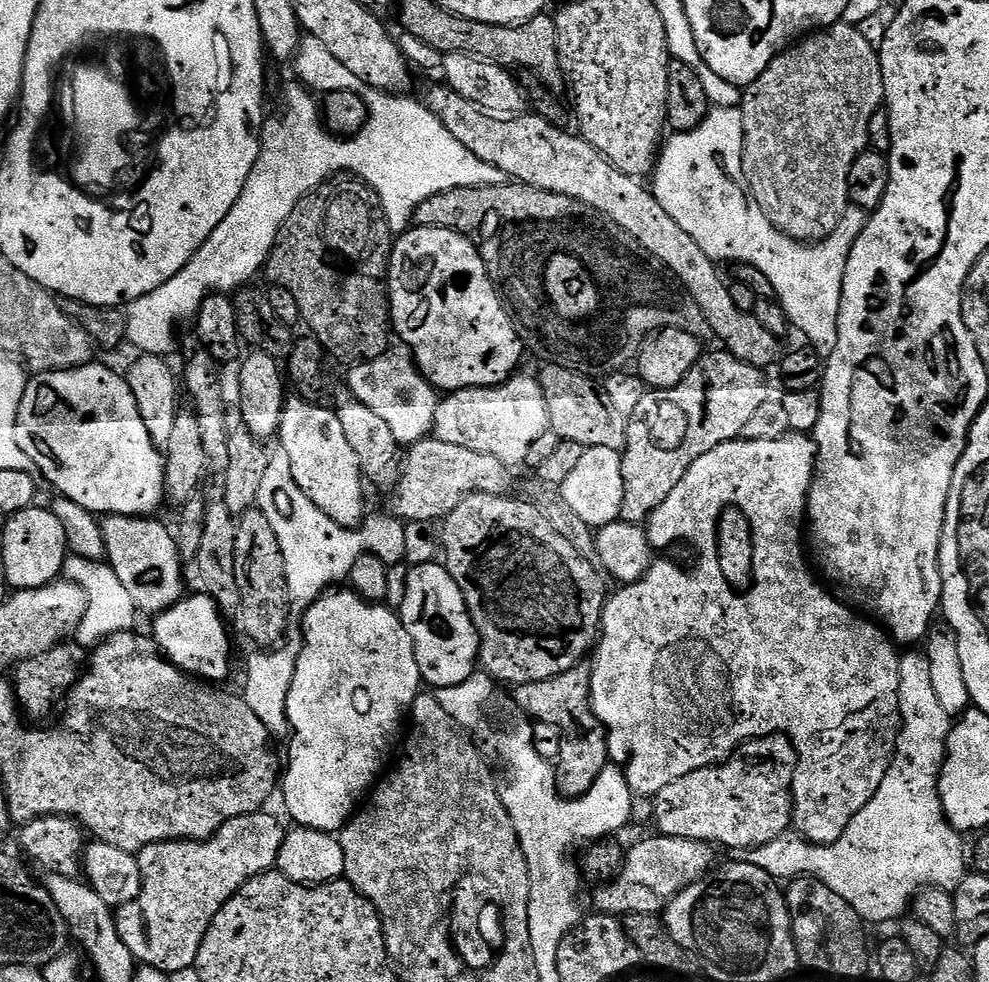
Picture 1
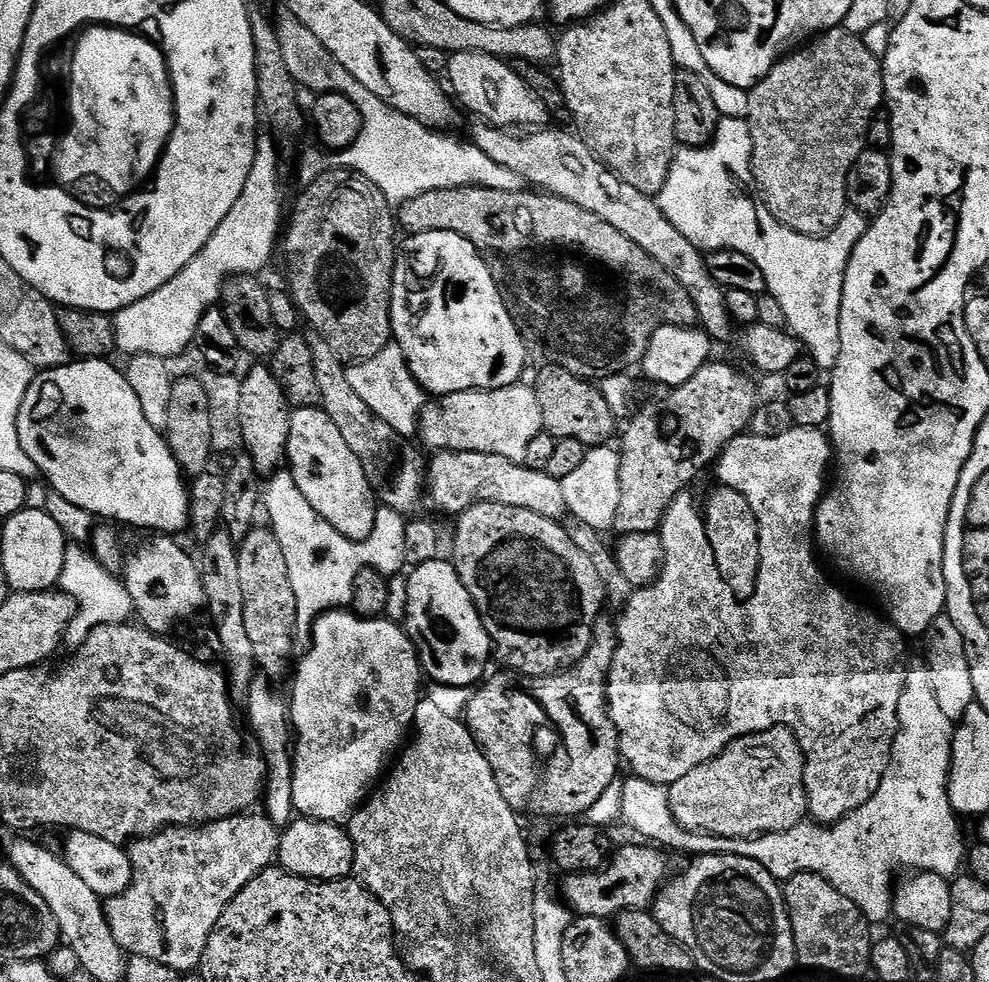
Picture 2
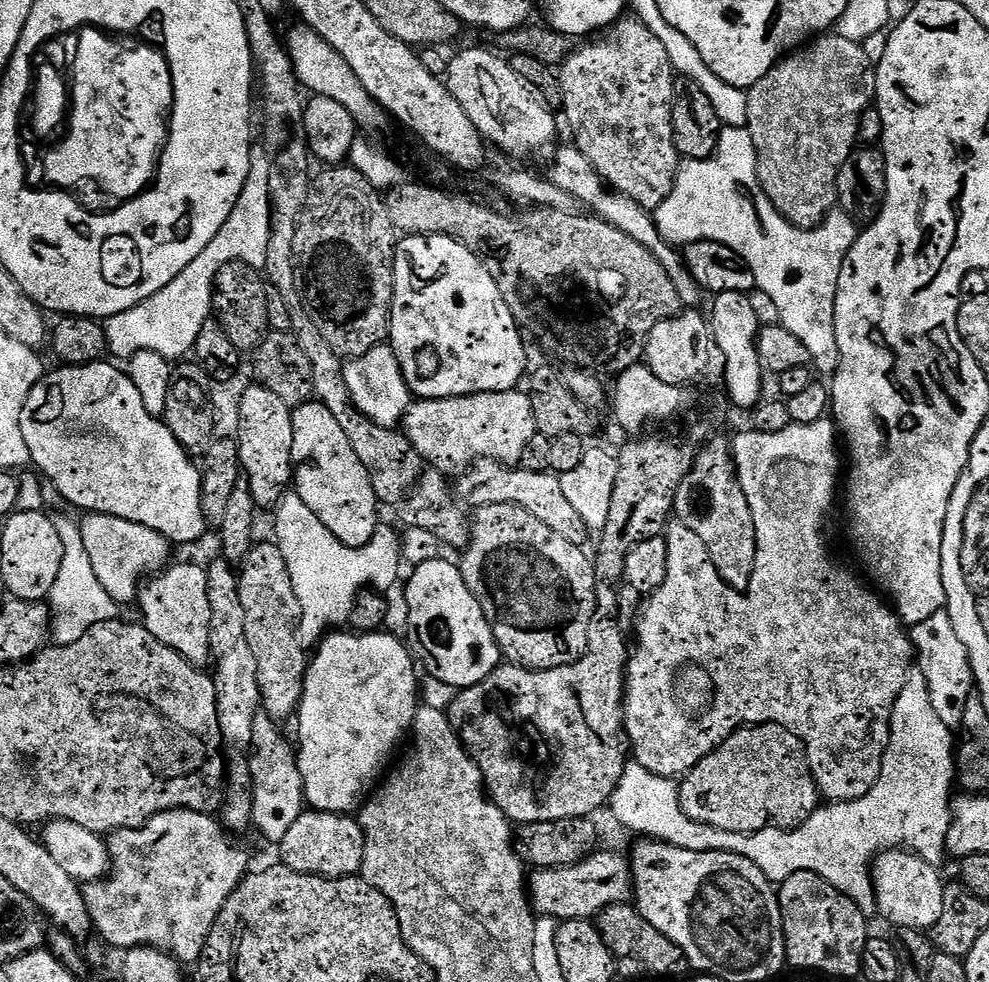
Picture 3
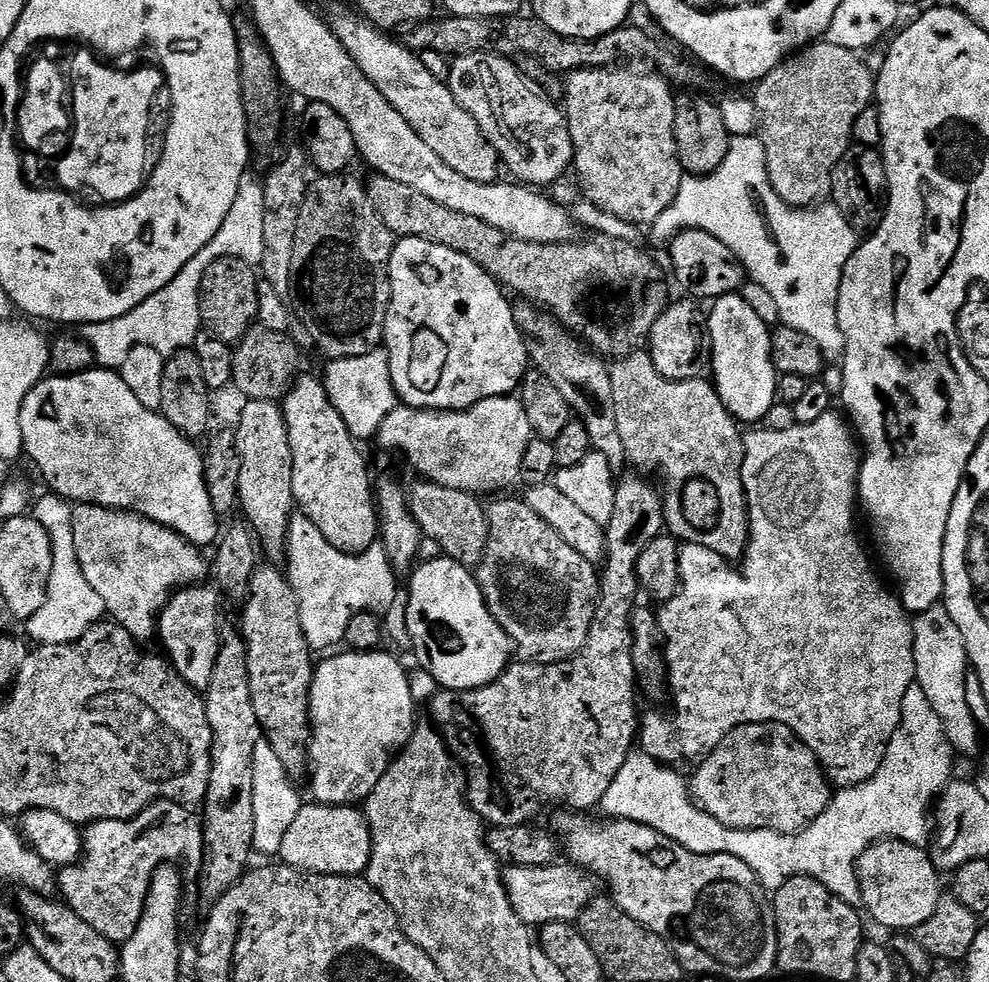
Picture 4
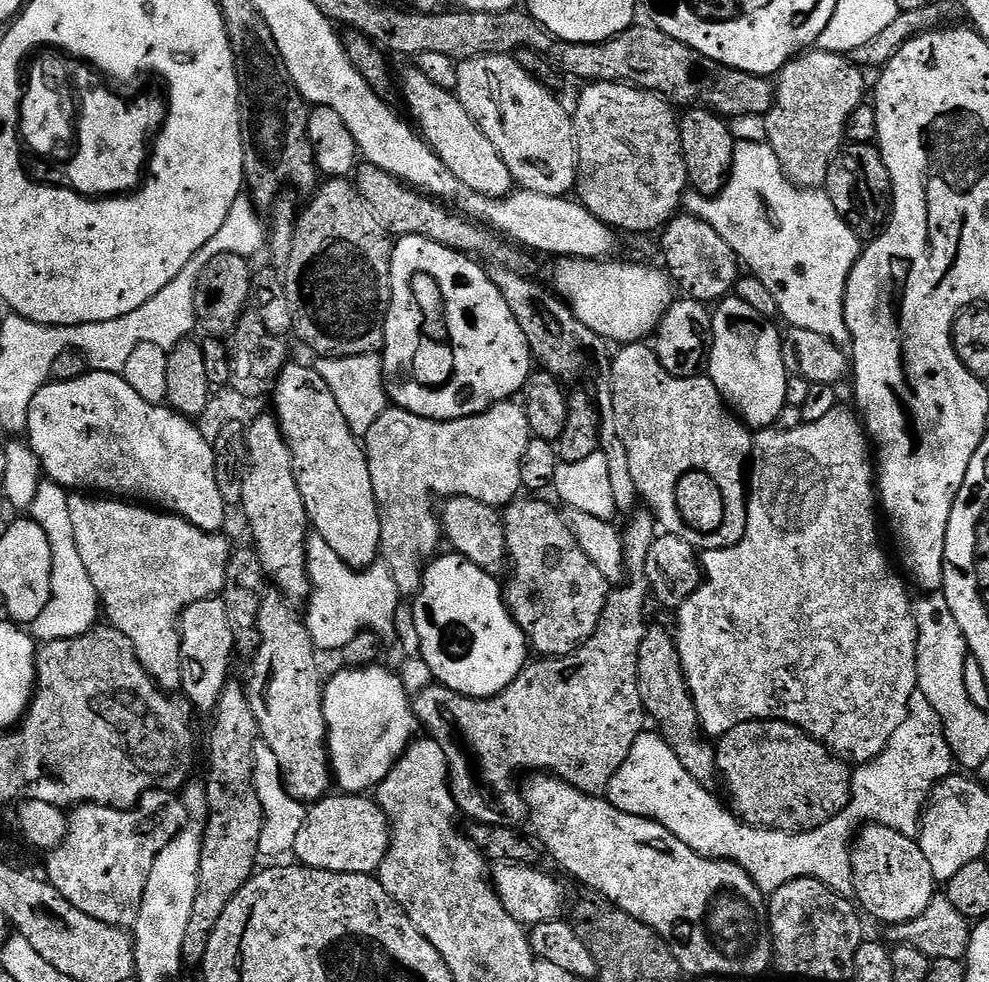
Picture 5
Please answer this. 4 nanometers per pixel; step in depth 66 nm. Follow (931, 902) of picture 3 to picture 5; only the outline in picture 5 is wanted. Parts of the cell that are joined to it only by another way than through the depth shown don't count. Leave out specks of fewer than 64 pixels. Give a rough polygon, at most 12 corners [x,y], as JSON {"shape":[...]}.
{"shape":[[861,827],[850,857],[861,911],[920,917],[936,895],[911,836]]}

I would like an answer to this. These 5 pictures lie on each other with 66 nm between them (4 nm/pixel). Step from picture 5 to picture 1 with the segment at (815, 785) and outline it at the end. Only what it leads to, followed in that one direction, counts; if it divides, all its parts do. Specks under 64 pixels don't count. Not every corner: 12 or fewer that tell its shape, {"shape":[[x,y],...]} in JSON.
{"shape":[[740,745],[654,797],[665,836],[751,850],[793,827],[796,748]]}

